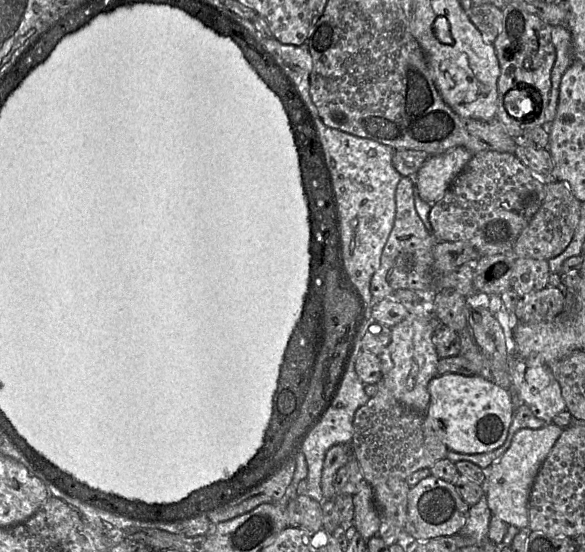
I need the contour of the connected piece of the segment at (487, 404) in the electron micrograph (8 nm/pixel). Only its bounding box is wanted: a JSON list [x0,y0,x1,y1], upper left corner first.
[425,373,514,454]

